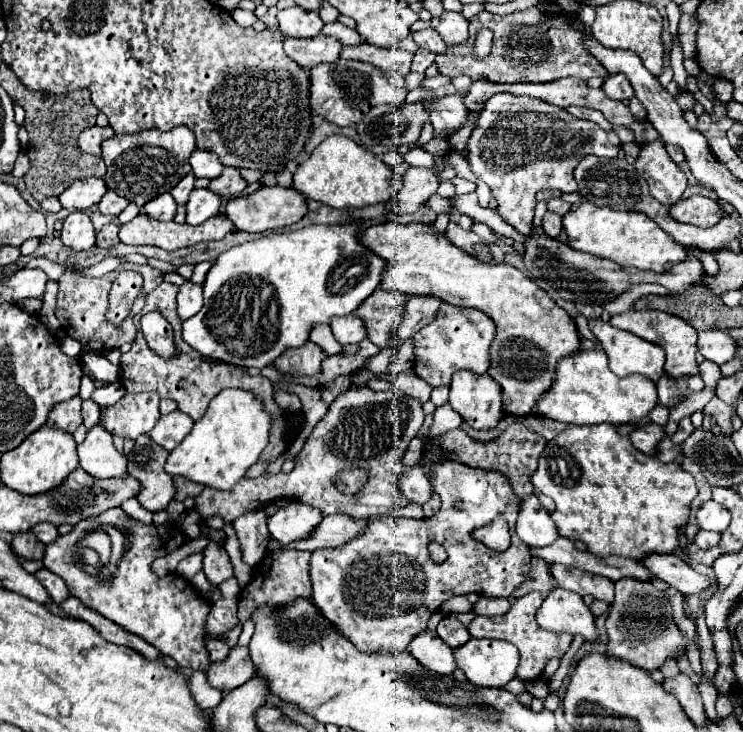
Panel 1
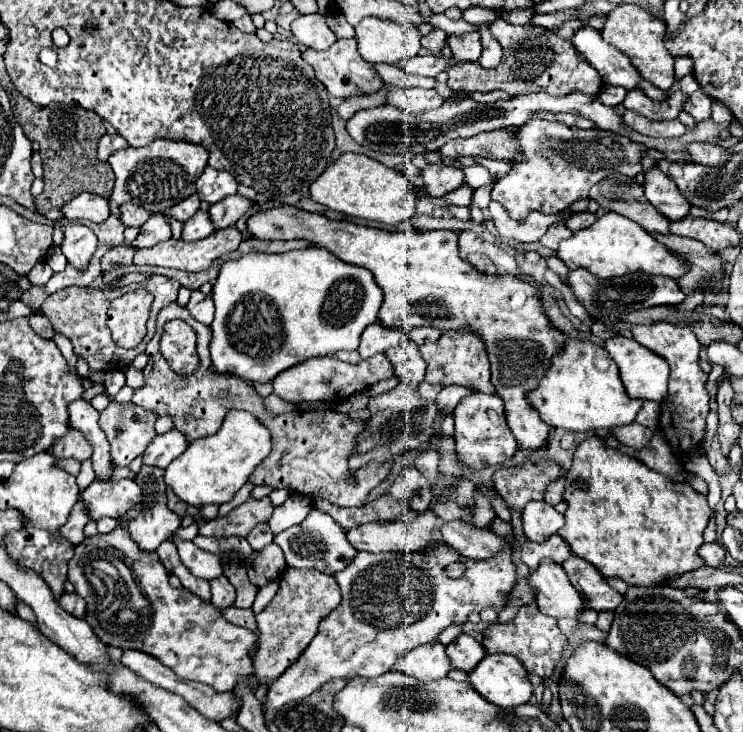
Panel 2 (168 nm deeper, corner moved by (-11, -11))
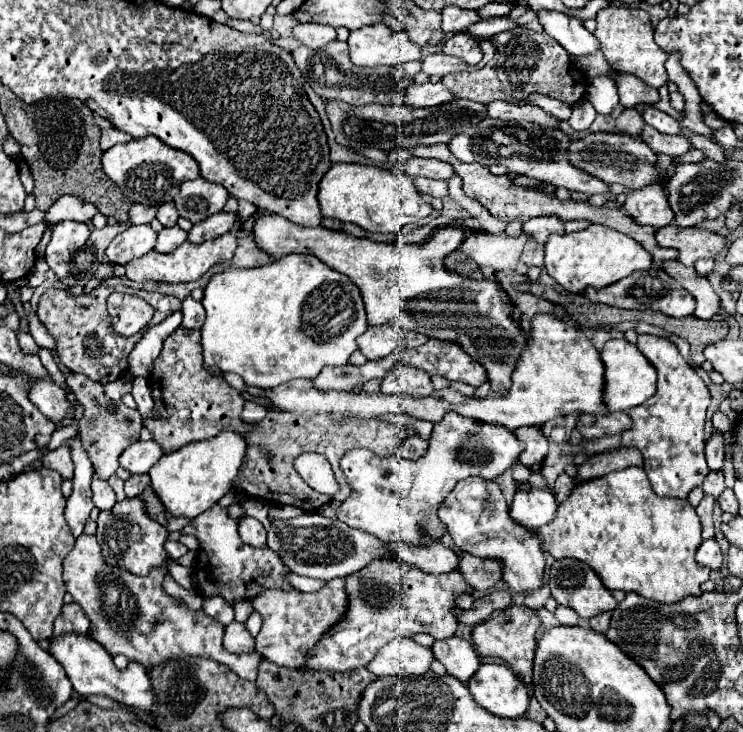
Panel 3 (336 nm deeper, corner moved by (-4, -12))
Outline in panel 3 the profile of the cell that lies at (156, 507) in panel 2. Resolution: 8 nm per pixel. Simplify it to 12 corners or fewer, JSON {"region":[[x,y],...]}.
{"region":[[142,498],[100,512],[108,564],[132,574],[164,566],[168,530]]}

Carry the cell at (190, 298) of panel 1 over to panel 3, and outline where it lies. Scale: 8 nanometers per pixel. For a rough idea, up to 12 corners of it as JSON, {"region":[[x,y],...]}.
{"region":[[182,300],[184,328],[202,328],[206,320],[202,302]]}

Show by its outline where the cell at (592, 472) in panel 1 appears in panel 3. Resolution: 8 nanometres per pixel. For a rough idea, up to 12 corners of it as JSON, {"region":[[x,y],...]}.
{"region":[[642,468],[578,482],[544,550],[608,590],[700,594],[702,524]]}

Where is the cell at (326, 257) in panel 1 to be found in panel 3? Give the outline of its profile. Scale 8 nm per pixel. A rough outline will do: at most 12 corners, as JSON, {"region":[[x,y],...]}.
{"region":[[316,256],[218,272],[206,366],[276,388],[346,364],[358,286]]}

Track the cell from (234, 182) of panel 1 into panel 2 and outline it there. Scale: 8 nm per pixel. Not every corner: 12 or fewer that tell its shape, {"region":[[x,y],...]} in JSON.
{"region":[[241,195],[209,207],[215,231],[231,227],[251,207]]}

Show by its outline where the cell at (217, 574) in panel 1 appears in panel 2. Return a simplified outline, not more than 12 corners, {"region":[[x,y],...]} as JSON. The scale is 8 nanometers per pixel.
{"region":[[225,575],[211,581],[211,603],[227,609],[235,603],[235,587]]}

